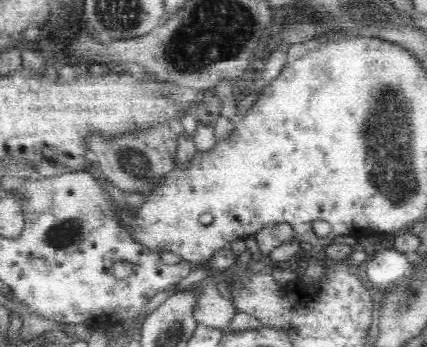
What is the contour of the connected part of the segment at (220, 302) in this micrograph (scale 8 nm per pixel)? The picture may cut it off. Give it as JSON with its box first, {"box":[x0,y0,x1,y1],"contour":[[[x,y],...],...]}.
{"box":[194,283,236,329],"contour":[[[214,283],[208,285],[206,296],[198,302],[194,317],[199,323],[206,324],[211,327],[227,329],[232,320],[236,318],[236,307],[228,298],[220,295]]]}

